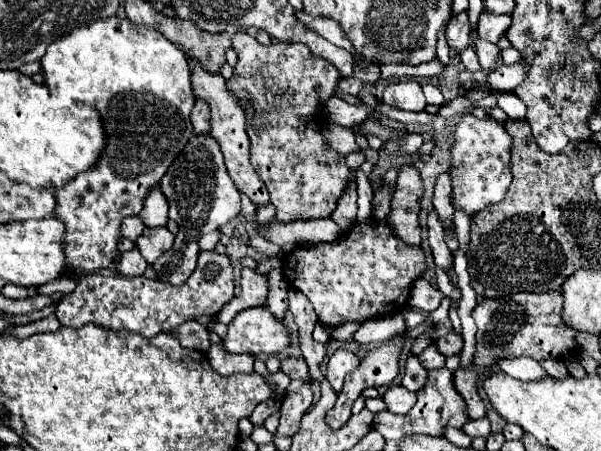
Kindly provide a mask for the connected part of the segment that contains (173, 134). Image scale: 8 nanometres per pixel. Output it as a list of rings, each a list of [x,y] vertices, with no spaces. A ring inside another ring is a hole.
[[[118,17],[94,21],[54,41],[40,63],[42,71],[46,73],[44,83],[50,85],[52,95],[66,95],[74,101],[96,105],[98,111],[102,111],[106,133],[110,135],[102,163],[94,167],[90,175],[78,175],[78,179],[74,179],[66,191],[54,191],[58,199],[54,213],[66,223],[66,257],[70,263],[68,275],[82,275],[82,271],[108,267],[114,261],[118,253],[116,243],[120,237],[122,219],[136,215],[142,209],[142,199],[146,197],[148,187],[162,179],[178,151],[182,151],[194,133],[190,123],[190,111],[196,103],[192,71],[188,67],[186,55],[160,31],[134,25],[128,19]]]

